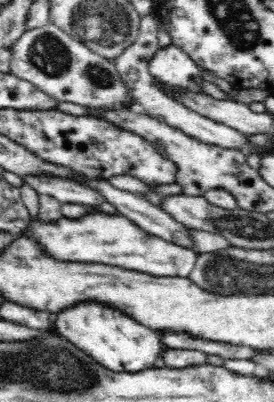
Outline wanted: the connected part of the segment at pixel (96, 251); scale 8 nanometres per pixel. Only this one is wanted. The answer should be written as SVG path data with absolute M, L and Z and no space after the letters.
M91 214L77 220L61 218L57 222L41 222L33 218L25 236L37 240L37 244L57 260L65 262L97 262L107 266L119 266L127 270L151 276L187 278L193 270L198 254L191 248L169 243L157 236L148 234L125 216Z

